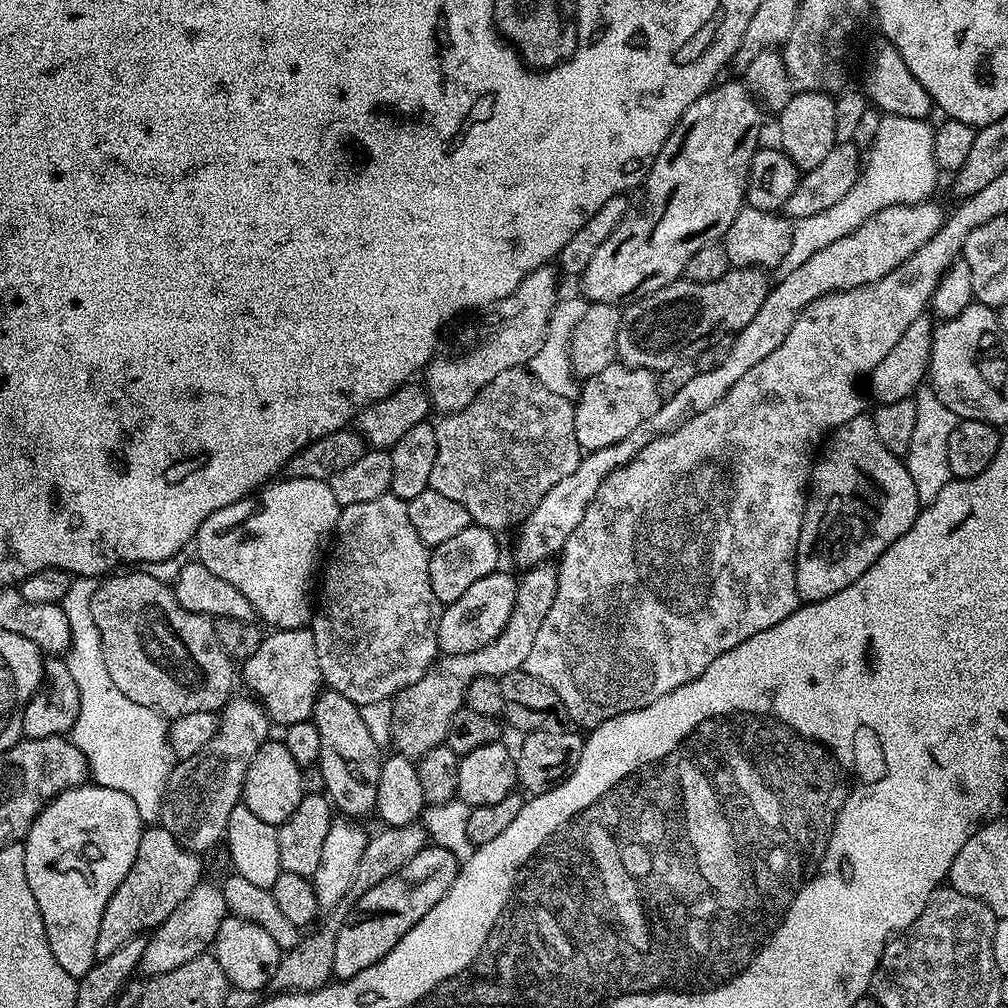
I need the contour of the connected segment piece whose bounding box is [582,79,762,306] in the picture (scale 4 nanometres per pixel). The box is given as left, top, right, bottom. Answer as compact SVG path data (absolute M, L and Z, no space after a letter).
M739 79L736 80L729 84L717 83L690 102L686 114L682 114L670 138L666 138L666 146L662 146L654 166L644 179L640 201L637 204L635 201L634 207L624 215L624 221L614 234L610 234L610 238L606 238L606 242L602 242L602 246L598 246L594 258L590 258L590 266L586 266L582 292L591 303L620 306L633 298L662 290L684 276L685 266L702 246L723 241L726 230L730 230L730 222L738 218L740 209L746 204L744 191L750 162L761 143L762 108L757 97Z

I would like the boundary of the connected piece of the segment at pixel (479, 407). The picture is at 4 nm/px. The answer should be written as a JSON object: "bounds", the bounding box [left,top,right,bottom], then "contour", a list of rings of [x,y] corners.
{"bounds":[428,367,582,533],"contour":[[[527,367],[505,370],[478,390],[474,402],[470,402],[466,410],[447,413],[441,419],[444,421],[435,425],[438,454],[434,458],[434,470],[430,470],[428,486],[445,498],[466,506],[473,525],[503,533],[503,528],[519,525],[525,520],[534,506],[546,498],[550,486],[578,470],[582,449],[578,434],[574,434],[575,413],[575,403],[569,397],[548,390]]]}

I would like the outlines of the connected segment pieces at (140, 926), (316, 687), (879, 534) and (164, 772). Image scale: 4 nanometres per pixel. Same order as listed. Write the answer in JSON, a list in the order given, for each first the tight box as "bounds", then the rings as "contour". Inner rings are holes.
[{"bounds":[94,826,204,960],"contour":[[[148,826],[140,833],[138,854],[134,854],[134,866],[130,866],[130,874],[122,878],[122,886],[110,894],[110,902],[106,902],[106,910],[102,910],[102,922],[98,926],[98,938],[94,945],[97,960],[110,958],[122,942],[130,942],[130,938],[151,933],[175,908],[189,897],[190,892],[202,882],[200,876],[204,868],[200,865],[201,857],[189,848],[183,848],[170,830],[162,826]]]},{"bounds":[243,627,322,726],"contour":[[[311,627],[278,628],[269,631],[248,660],[243,661],[244,684],[260,701],[273,725],[287,726],[309,719],[317,696],[322,691],[322,677]]]},{"bounds":[796,415,921,601],"contour":[[[871,415],[855,416],[835,429],[827,437],[818,459],[813,463],[812,478],[804,501],[802,534],[796,547],[796,592],[801,601],[825,600],[830,598],[830,594],[838,594],[838,590],[846,590],[850,582],[862,578],[862,574],[870,570],[877,558],[895,540],[902,538],[906,530],[910,530],[921,507],[907,463],[882,446]]]},{"bounds":[62,576,174,822],"contour":[[[77,576],[66,590],[62,607],[66,614],[66,622],[70,622],[70,642],[66,659],[70,666],[70,674],[78,686],[78,718],[74,722],[70,739],[88,763],[88,771],[95,783],[106,786],[110,790],[122,790],[122,794],[130,794],[134,798],[134,806],[138,806],[141,821],[156,822],[160,818],[160,802],[164,799],[164,787],[168,784],[168,775],[174,767],[172,745],[168,743],[170,724],[159,712],[146,706],[138,706],[138,702],[130,702],[106,670],[106,662],[102,658],[102,642],[98,634],[98,626],[94,622],[94,614],[90,611],[90,602],[94,598],[94,590],[98,583],[94,576]]]}]

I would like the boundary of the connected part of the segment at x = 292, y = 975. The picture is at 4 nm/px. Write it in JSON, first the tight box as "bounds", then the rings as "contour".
{"bounds":[270,822,429,994],"contour":[[[417,822],[393,828],[384,826],[381,829],[377,836],[369,835],[366,850],[362,850],[362,858],[354,870],[350,890],[346,890],[346,898],[342,898],[342,902],[338,902],[338,906],[327,909],[323,913],[324,921],[322,921],[322,916],[322,919],[311,931],[301,935],[300,941],[289,952],[281,955],[278,970],[274,970],[274,978],[270,985],[273,993],[279,994],[289,990],[313,992],[324,988],[333,979],[334,942],[338,942],[338,930],[342,930],[346,918],[352,912],[352,907],[360,901],[362,894],[366,894],[366,890],[374,890],[374,886],[378,886],[378,882],[382,882],[382,878],[390,878],[390,874],[402,870],[402,866],[406,866],[406,862],[410,862],[410,858],[414,858],[414,854],[429,847],[428,831],[425,830],[423,823]]]}

